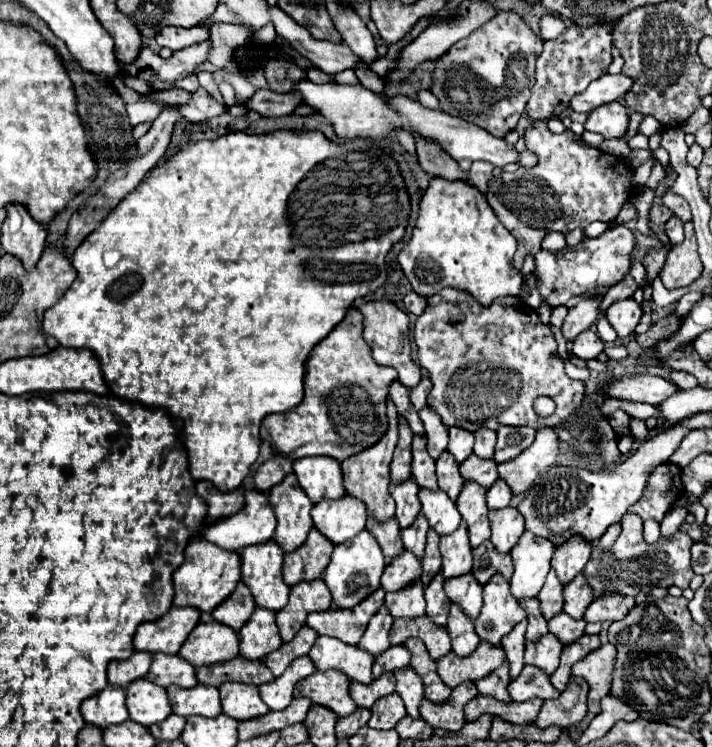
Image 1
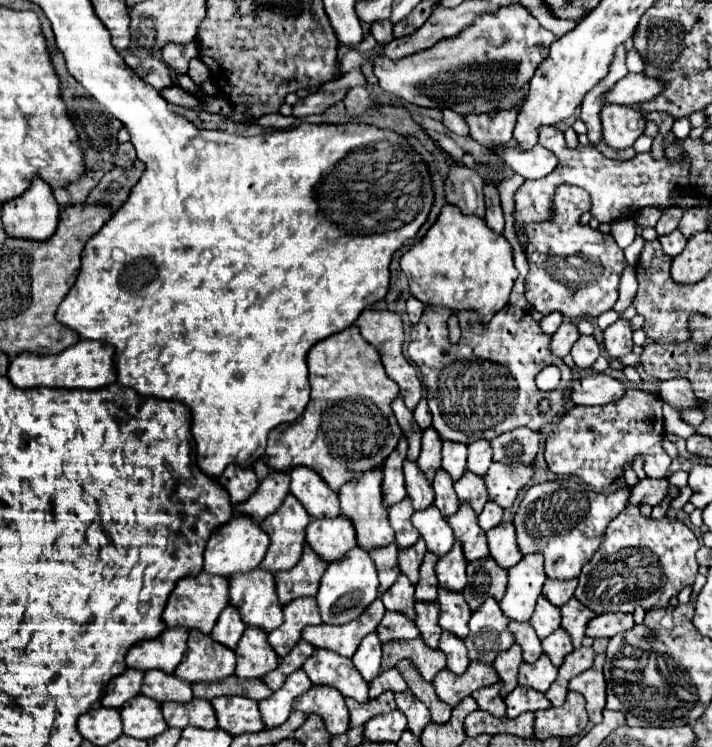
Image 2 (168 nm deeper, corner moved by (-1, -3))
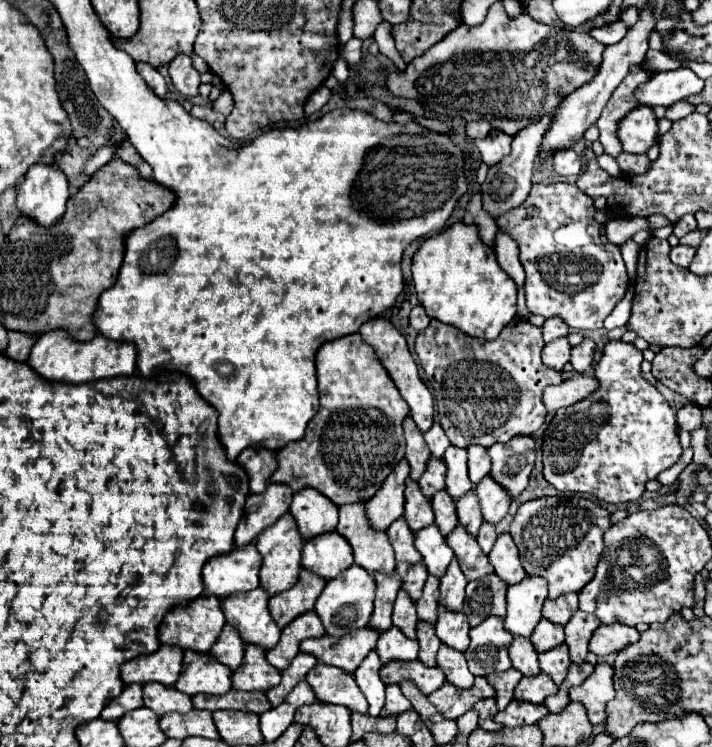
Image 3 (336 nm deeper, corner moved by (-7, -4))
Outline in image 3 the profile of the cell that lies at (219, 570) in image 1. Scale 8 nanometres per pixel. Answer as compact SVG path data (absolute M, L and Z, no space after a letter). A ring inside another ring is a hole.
M200 595L198 601L190 601L188 605L178 605L176 609L170 609L158 629L158 637L160 643L166 645L178 645L182 649L194 649L206 653L214 645L224 623L226 621L224 621L224 611L220 609L220 601L212 601L212 597Z

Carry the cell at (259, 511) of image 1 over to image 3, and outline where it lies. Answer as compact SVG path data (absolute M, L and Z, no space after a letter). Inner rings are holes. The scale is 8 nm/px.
M254 543L232 549L220 557L212 557L202 571L206 585L204 593L224 599L236 591L256 589L260 585L260 565L262 557Z

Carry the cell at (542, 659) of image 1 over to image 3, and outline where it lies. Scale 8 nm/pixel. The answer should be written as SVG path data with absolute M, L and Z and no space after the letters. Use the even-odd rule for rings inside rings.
M540 673L536 677L522 677L522 681L518 683L514 697L518 701L532 701L532 703L542 703L546 697L554 695L558 691L558 687L554 685L552 677L548 677L546 673Z

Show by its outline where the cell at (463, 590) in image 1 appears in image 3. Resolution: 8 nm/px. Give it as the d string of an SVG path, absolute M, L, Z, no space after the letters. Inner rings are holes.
M438 609L436 635L440 637L440 641L444 645L454 647L458 651L466 651L468 649L468 631L470 631L470 623L462 611L450 613L446 609Z

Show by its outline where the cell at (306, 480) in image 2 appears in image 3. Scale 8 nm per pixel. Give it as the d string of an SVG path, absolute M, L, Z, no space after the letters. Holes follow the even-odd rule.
M316 489L298 491L292 499L290 513L294 515L304 539L336 529L338 507L332 505L332 501L328 501L322 493L316 493Z

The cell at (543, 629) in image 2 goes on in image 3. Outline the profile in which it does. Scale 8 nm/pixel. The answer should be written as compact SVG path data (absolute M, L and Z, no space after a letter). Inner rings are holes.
M542 617L530 639L532 639L536 651L554 649L556 645L560 645L564 641L564 627L562 625L552 625L552 621Z

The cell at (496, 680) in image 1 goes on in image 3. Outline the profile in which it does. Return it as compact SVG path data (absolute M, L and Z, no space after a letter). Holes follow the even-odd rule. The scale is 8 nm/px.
M486 697L484 701L478 701L474 705L474 709L480 713L480 727L486 731L494 731L494 729L502 729L502 725L496 725L494 715L498 713L496 709L496 699L494 697Z

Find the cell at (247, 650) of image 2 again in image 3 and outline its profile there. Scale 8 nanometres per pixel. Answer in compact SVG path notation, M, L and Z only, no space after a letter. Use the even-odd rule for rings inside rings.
M246 645L242 665L236 669L232 681L234 689L240 691L268 691L270 687L278 685L280 671L268 665L264 649L258 645Z

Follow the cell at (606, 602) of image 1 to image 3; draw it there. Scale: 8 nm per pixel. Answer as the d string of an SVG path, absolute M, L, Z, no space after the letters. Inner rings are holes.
M600 625L590 641L590 651L596 655L608 655L612 651L620 651L630 643L636 643L640 637L636 627L630 625Z

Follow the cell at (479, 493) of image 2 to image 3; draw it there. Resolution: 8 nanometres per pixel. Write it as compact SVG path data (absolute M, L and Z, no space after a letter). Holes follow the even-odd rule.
M474 489L468 491L464 497L460 497L460 501L456 501L456 513L460 525L464 525L470 535L476 535L482 525L482 517L480 517L480 503L476 501Z

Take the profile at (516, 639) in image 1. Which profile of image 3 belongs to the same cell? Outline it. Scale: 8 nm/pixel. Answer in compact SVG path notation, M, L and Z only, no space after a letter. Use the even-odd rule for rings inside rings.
M508 669L508 671L500 671L500 673L492 673L488 677L490 685L496 689L496 701L498 701L498 709L506 709L506 705L512 699L512 693L520 681L520 673L516 673L516 669Z

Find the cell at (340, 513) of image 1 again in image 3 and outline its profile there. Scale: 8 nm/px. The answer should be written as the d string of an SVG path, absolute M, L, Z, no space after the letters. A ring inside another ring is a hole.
M334 531L322 533L320 537L304 543L302 567L324 579L338 577L352 563L352 549L348 549L348 541L344 541L344 537Z

